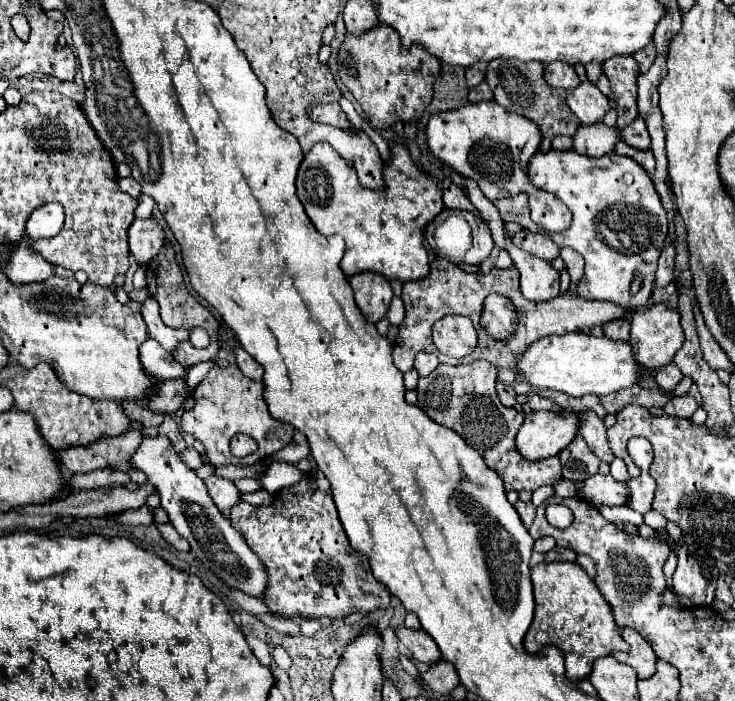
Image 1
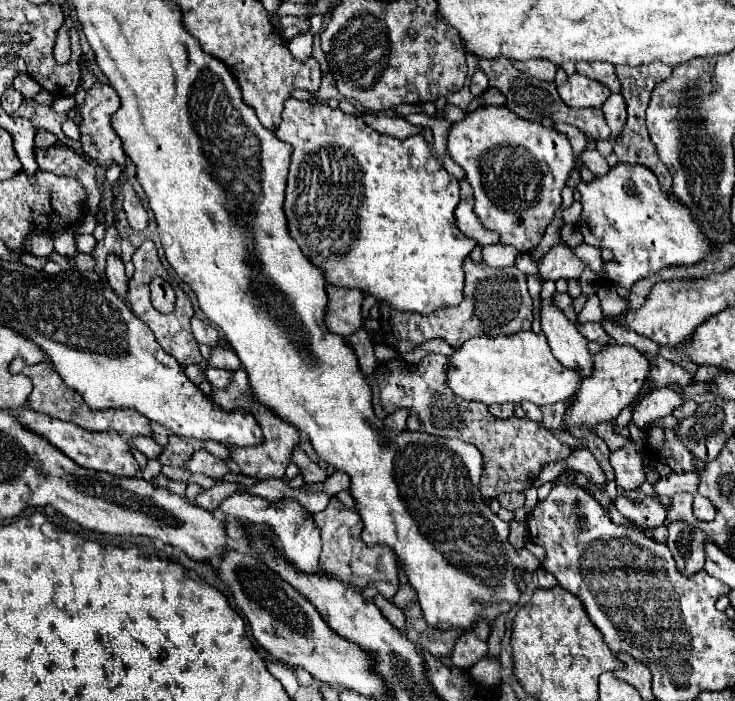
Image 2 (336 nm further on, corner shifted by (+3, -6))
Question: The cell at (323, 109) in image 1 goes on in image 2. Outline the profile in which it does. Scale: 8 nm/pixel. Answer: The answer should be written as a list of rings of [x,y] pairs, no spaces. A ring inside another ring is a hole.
[[[288,99],[284,103],[282,111],[282,121],[276,129],[276,135],[290,143],[294,147],[292,153],[292,163],[290,163],[290,173],[288,173],[288,187],[286,187],[286,203],[284,203],[284,213],[288,217],[288,229],[290,235],[296,239],[300,249],[308,259],[312,259],[314,265],[318,265],[326,273],[326,281],[330,285],[338,287],[348,287],[348,289],[362,289],[370,295],[374,295],[380,301],[388,301],[400,311],[414,311],[422,315],[430,315],[432,311],[438,311],[440,307],[452,307],[462,301],[462,287],[464,287],[464,271],[462,263],[470,255],[472,247],[476,241],[464,237],[454,219],[454,209],[460,201],[460,189],[456,177],[452,177],[440,159],[434,157],[430,147],[426,145],[422,135],[406,137],[406,139],[394,139],[388,135],[382,135],[368,127],[362,117],[346,115],[340,109],[330,109],[326,103],[308,103],[308,101],[298,101],[298,99]]]

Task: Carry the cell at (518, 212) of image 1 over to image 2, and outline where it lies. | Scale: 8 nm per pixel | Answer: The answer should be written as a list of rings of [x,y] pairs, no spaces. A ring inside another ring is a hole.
[[[618,163],[590,183],[580,181],[578,191],[582,195],[578,229],[584,235],[584,243],[610,249],[614,255],[602,269],[602,281],[630,289],[638,279],[654,275],[668,265],[694,265],[710,251],[710,243],[700,233],[690,211],[676,203],[674,197],[670,199],[660,189],[656,175],[644,165]],[[606,267],[610,273],[606,273]]]

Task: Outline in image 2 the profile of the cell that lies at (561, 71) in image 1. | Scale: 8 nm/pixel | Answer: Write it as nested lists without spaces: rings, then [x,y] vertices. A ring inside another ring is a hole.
[[[530,59],[530,61],[516,61],[514,67],[518,67],[520,71],[536,77],[536,79],[542,79],[542,81],[554,81],[554,75],[556,75],[556,65],[546,61],[546,59]]]

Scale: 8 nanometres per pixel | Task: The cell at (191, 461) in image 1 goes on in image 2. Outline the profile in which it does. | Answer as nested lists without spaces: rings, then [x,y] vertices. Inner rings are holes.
[[[204,449],[196,451],[192,455],[192,459],[184,465],[184,469],[188,473],[202,473],[202,475],[208,475],[208,477],[214,477],[214,479],[220,479],[228,471],[228,467],[226,467],[226,463],[222,459],[210,455]]]

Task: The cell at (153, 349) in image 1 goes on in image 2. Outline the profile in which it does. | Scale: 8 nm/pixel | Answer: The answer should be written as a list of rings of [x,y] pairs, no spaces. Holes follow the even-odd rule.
[[[204,367],[204,375],[206,375],[208,381],[212,381],[214,389],[226,387],[228,381],[230,381],[230,377],[232,377],[232,373],[228,373],[224,369],[214,369],[214,367]]]

